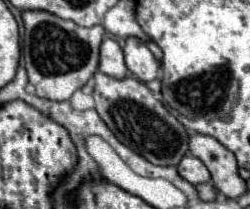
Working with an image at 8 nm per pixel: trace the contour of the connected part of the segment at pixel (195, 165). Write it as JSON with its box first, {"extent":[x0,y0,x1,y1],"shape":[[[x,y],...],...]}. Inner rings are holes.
{"extent":[178,154,210,184],"shape":[[[192,154],[184,156],[182,162],[178,164],[178,172],[182,174],[182,178],[186,178],[190,184],[202,184],[202,182],[210,182],[210,172],[208,168]]]}

